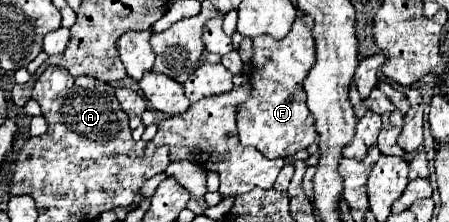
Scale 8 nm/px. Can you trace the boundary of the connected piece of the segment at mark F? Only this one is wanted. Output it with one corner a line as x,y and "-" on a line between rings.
298,16
292,24
292,30
286,38
276,40
272,36
258,36
254,42
254,58
252,58
252,98
246,100
238,108
238,134
240,142
244,146
258,148
266,158
278,158
278,156
294,156
298,150
308,148
316,140
314,120
306,108
306,92
302,88
302,80
310,72
310,68
316,62
316,42
312,36
312,18
310,16

